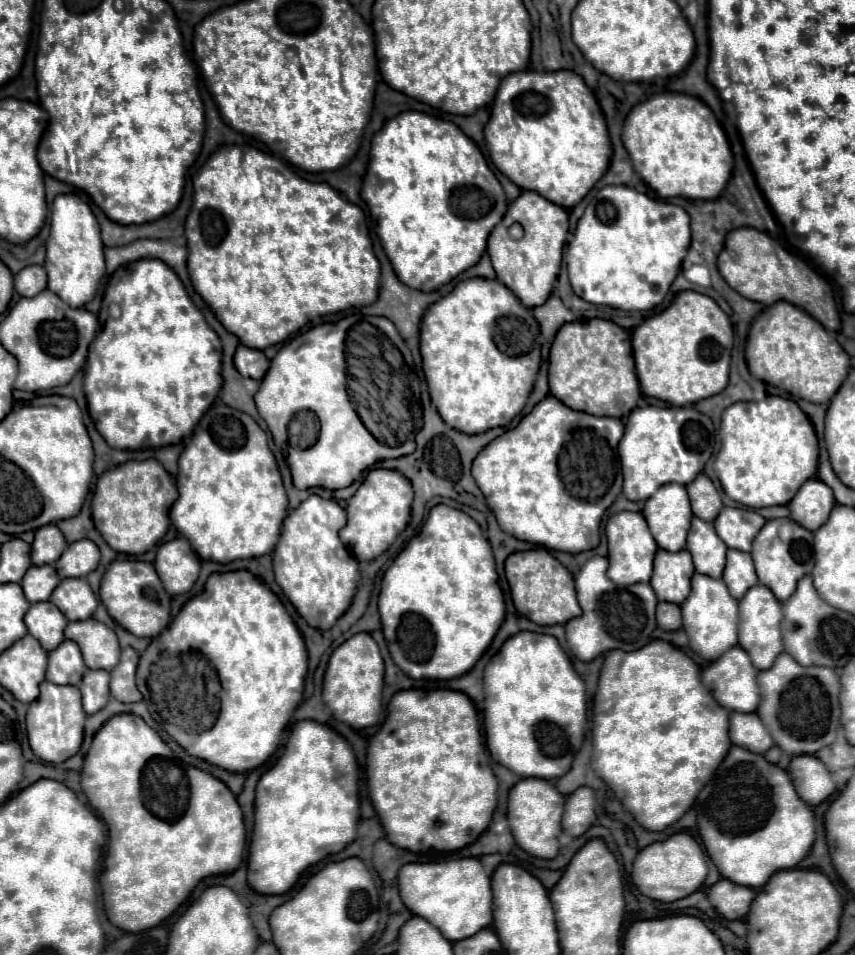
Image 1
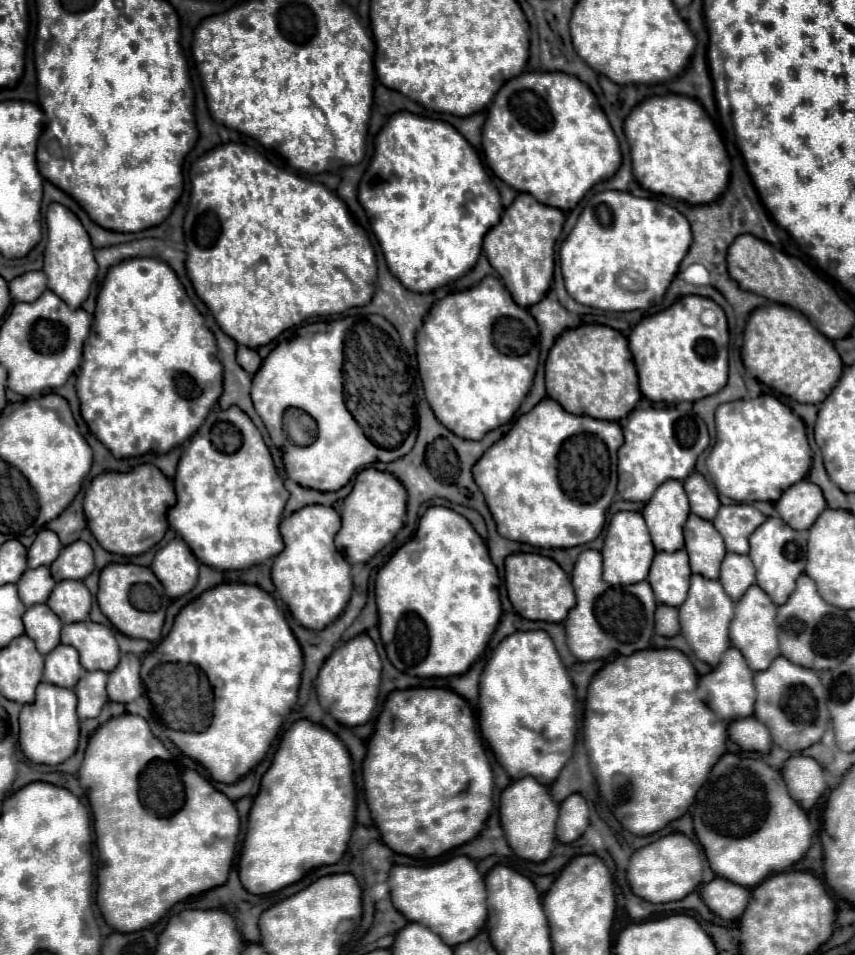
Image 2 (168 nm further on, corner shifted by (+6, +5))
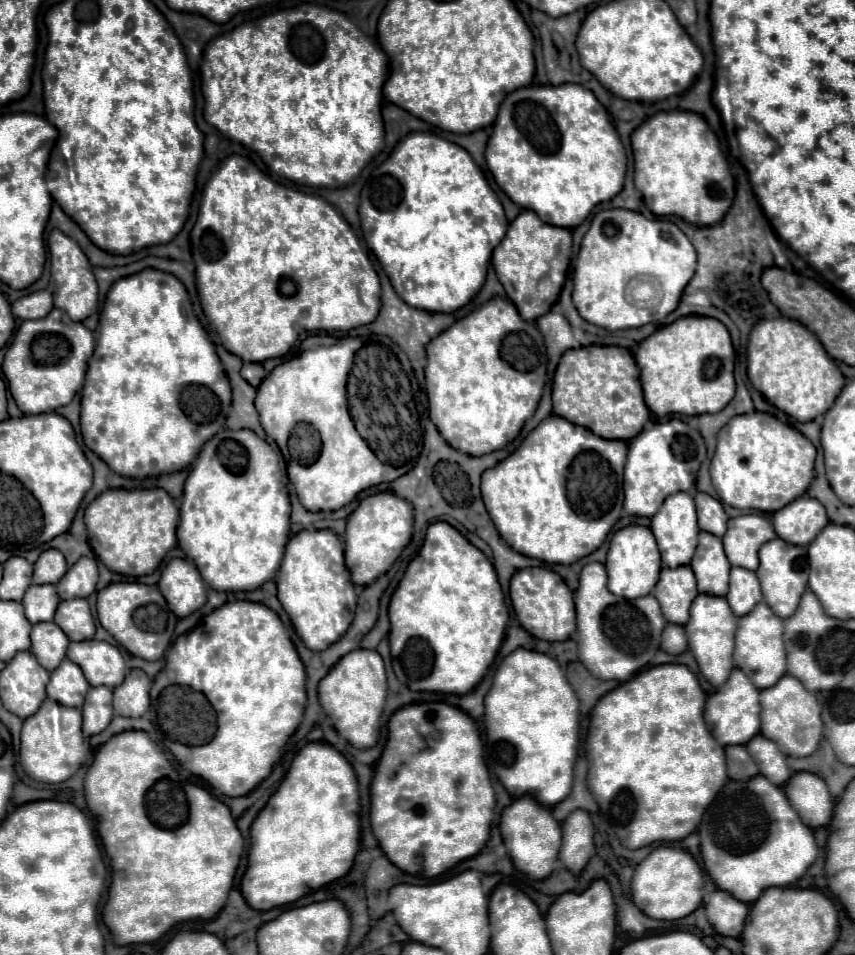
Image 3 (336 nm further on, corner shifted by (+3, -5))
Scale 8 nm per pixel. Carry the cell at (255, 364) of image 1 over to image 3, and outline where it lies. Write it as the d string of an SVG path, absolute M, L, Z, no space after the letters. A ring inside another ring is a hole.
M243 363L241 377L243 377L249 385L259 387L259 383L261 383L263 377L265 377L265 369L263 369L261 363Z

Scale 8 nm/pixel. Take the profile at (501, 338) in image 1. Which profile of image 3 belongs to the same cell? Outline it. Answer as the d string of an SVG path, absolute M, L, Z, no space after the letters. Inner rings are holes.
M491 297L485 305L461 317L449 329L433 337L425 351L429 417L451 447L457 447L467 455L487 455L513 441L525 421L535 413L547 375L545 343L537 325L521 319L509 299Z

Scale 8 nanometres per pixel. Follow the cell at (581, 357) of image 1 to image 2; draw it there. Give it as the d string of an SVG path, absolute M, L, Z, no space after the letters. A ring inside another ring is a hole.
M580 325L564 331L546 359L546 391L548 397L558 401L568 413L588 415L600 421L624 419L642 399L626 337L604 325Z

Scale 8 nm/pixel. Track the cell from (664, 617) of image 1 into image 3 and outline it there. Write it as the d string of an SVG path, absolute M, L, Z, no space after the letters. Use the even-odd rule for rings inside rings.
M669 623L661 635L661 649L671 653L671 655L679 655L687 649L687 639L685 639L685 629L681 625Z

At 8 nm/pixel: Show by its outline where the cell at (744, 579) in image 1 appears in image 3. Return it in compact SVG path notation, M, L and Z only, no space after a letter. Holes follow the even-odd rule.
M731 567L729 593L725 595L725 599L729 601L737 617L747 615L761 601L761 587L755 571L743 567Z

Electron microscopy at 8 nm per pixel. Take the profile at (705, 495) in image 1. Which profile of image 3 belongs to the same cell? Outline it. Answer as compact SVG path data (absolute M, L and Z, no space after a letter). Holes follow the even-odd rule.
M697 491L695 493L695 505L697 505L697 517L699 517L699 527L703 531L709 531L717 537L723 537L725 527L727 527L727 513L723 511L723 505L713 499L707 493Z

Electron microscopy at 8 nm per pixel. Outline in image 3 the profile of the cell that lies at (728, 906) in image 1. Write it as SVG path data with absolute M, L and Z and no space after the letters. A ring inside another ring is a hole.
M713 891L705 901L705 913L717 933L739 937L749 915L749 905L733 899L727 891Z

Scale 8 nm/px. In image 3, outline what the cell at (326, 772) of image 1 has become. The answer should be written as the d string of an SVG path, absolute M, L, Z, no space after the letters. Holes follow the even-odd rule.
M313 741L297 751L291 767L279 789L267 801L267 807L255 817L251 825L249 865L241 879L241 893L245 901L257 909L267 911L303 897L309 889L319 889L343 877L359 851L359 787L351 763L329 743Z

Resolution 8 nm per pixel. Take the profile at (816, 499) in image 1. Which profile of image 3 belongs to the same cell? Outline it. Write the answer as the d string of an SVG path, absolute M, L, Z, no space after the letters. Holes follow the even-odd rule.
M801 495L793 503L775 511L771 521L781 539L789 539L789 543L797 545L809 545L829 523L829 517L817 499Z

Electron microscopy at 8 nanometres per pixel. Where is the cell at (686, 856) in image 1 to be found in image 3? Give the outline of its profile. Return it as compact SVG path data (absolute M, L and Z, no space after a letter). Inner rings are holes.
M657 847L635 869L631 881L633 903L653 919L681 919L701 905L703 873L691 853L675 847Z

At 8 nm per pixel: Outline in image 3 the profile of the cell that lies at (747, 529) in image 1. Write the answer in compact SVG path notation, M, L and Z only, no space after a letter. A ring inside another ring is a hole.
M755 513L733 517L729 519L727 533L723 535L725 555L731 565L755 571L757 551L761 543L767 543L769 539L775 539L775 531L769 519Z

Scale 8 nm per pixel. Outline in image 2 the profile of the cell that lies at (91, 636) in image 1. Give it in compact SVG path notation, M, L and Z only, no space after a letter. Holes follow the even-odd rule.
M80 621L80 623L64 625L62 643L74 645L74 649L78 649L82 667L86 671L100 669L110 673L112 669L116 669L120 661L120 649L112 629L100 623Z

